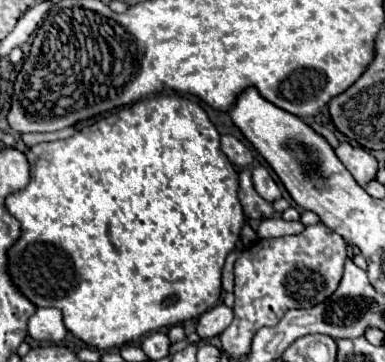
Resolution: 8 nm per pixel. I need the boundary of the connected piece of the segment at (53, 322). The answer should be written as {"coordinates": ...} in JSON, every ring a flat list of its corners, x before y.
{"coordinates":[[53,307,37,309,27,321,27,331,31,339,47,341,47,343,59,343,67,333,61,311]]}

